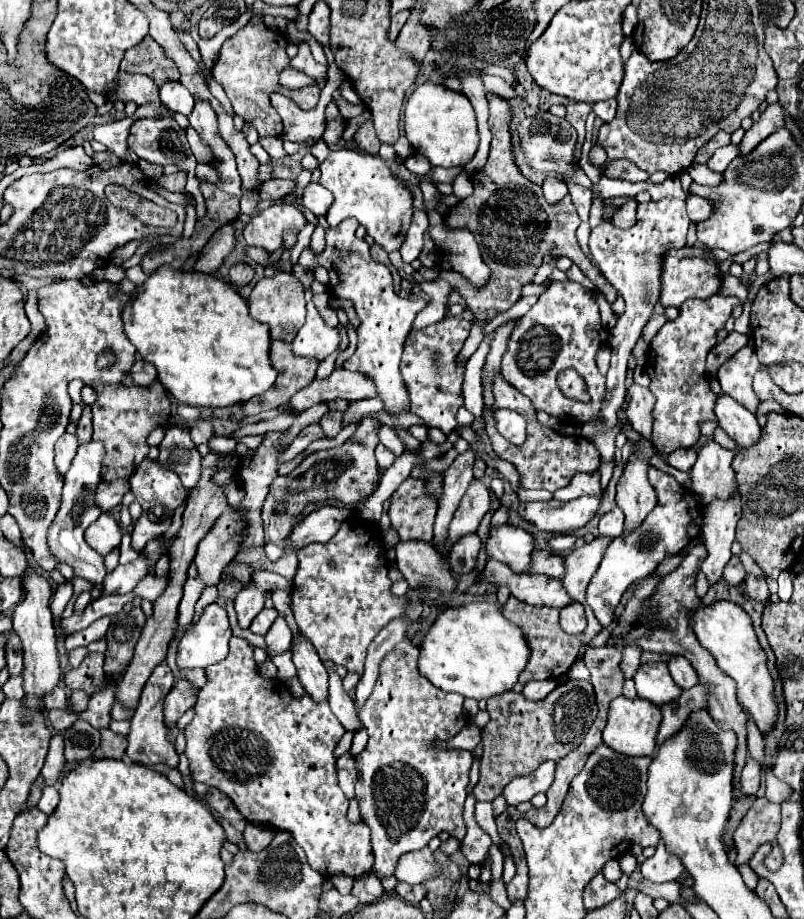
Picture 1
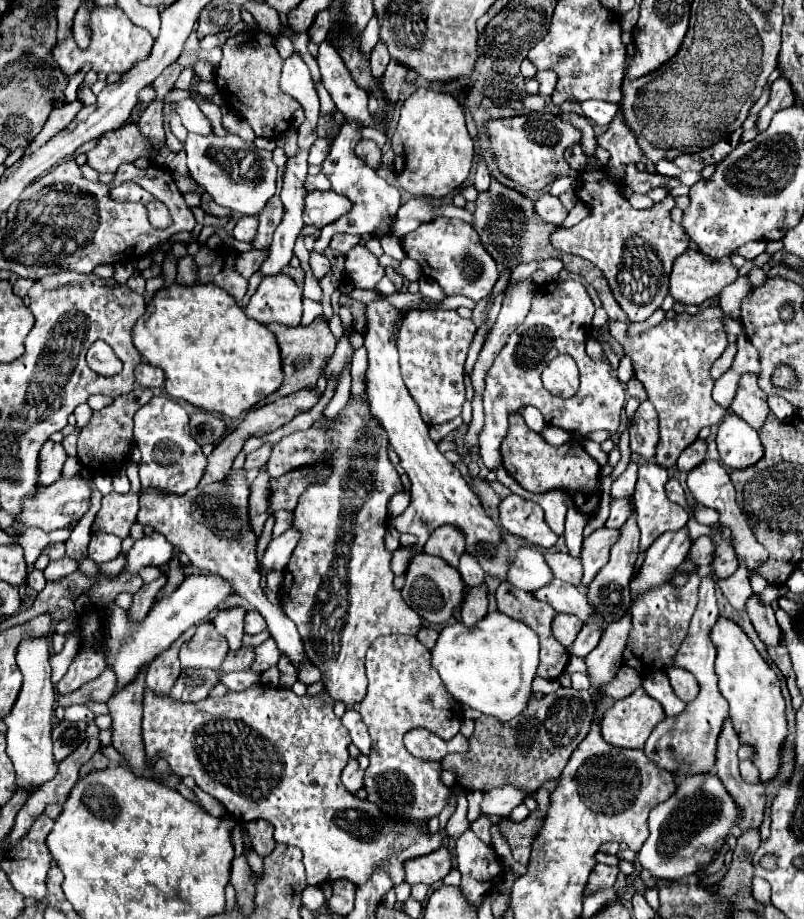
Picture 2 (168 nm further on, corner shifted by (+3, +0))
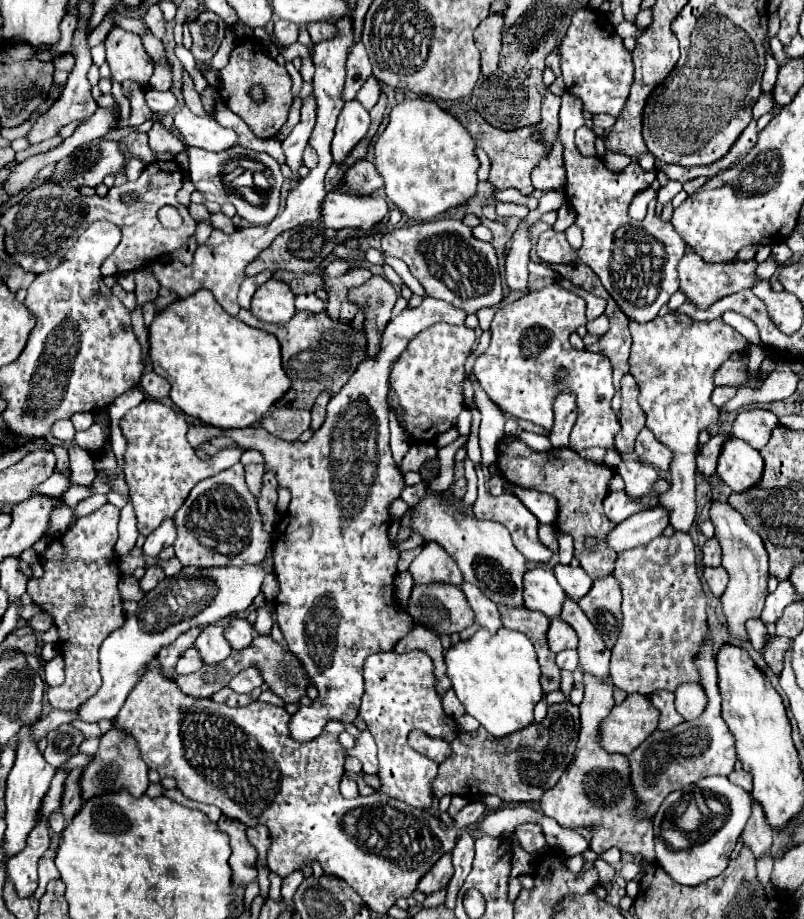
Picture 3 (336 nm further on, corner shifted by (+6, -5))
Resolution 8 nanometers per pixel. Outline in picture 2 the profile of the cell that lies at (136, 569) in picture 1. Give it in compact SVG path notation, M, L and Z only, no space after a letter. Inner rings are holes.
M153 533L149 537L143 537L135 541L131 551L125 555L123 573L139 575L143 567L167 563L171 559L171 553L173 553L173 545L163 535Z

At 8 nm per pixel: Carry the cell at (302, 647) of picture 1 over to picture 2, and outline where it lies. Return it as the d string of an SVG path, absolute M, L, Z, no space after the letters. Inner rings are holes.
M243 469L231 471L221 483L207 485L205 493L201 493L199 489L191 489L191 495L159 495L159 491L141 487L141 509L137 521L165 535L169 543L173 543L177 549L189 555L193 567L227 579L233 585L233 589L241 597L245 597L253 605L253 609L257 609L263 615L263 619L267 619L269 633L277 641L279 651L287 655L287 659L299 671L301 663L307 659L303 651L303 637L299 635L295 623L283 613L281 605L271 603L261 587L261 573L257 565L259 561L255 557L257 537L253 535L247 523L247 497L249 485L245 481Z

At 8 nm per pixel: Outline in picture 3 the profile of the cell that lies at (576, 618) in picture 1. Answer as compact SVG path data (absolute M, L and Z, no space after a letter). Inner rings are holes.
M554 618L548 628L548 648L558 654L566 648L576 648L576 632L564 624L564 620Z

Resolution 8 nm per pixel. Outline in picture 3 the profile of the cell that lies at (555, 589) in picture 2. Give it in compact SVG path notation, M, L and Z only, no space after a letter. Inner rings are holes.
M568 598L564 602L560 618L568 622L580 638L578 656L580 656L580 666L584 668L584 672L596 678L608 678L610 676L610 650L604 646L602 638L598 636L590 620L584 616L584 612L580 612L580 606Z

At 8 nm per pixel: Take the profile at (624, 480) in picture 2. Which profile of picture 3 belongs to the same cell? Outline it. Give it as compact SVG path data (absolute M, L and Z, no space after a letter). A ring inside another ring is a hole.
M560 284L528 292L524 298L496 310L490 326L492 342L488 350L476 358L474 374L488 398L500 410L546 430L552 430L554 424L554 396L562 390L562 384L568 384L577 398L577 420L570 436L576 452L588 446L616 450L614 436L620 430L620 424L616 412L610 408L614 396L612 366L602 354L574 350L570 346L568 338L580 324L586 324L586 302L578 294L564 290ZM558 370L566 370L566 376L558 378Z

